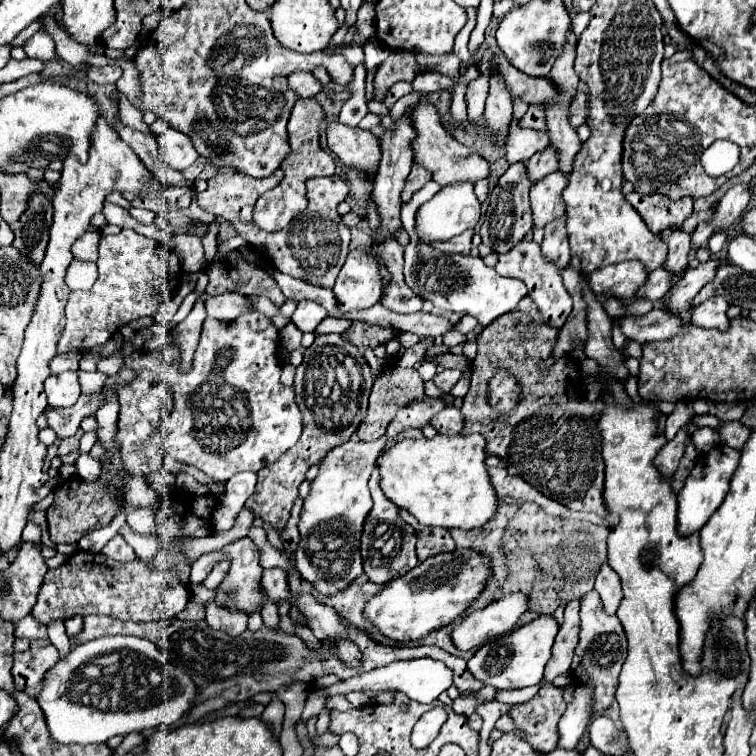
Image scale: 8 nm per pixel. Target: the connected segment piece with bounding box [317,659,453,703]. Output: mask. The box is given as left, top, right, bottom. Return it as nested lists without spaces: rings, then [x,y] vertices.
[[[411,659],[411,661],[395,661],[391,665],[365,671],[361,675],[355,675],[347,681],[339,681],[329,687],[319,687],[317,693],[321,693],[323,697],[333,697],[333,695],[347,695],[351,691],[401,691],[413,701],[431,703],[451,685],[453,685],[453,673],[447,669],[445,663],[435,659]]]

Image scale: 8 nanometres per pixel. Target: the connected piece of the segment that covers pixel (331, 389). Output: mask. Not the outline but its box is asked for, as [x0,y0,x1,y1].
[245,335,373,531]

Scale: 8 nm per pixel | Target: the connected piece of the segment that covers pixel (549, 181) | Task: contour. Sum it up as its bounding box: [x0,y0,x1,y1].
[531,171,567,229]

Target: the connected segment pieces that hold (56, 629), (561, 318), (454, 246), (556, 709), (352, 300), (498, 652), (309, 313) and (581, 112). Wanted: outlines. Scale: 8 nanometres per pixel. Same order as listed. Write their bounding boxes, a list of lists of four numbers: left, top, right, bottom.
[[47,621,71,657],[497,239,571,329],[435,229,473,253],[509,683,563,751],[333,251,381,317],[467,615,559,689],[293,301,327,333],[569,91,587,129]]

